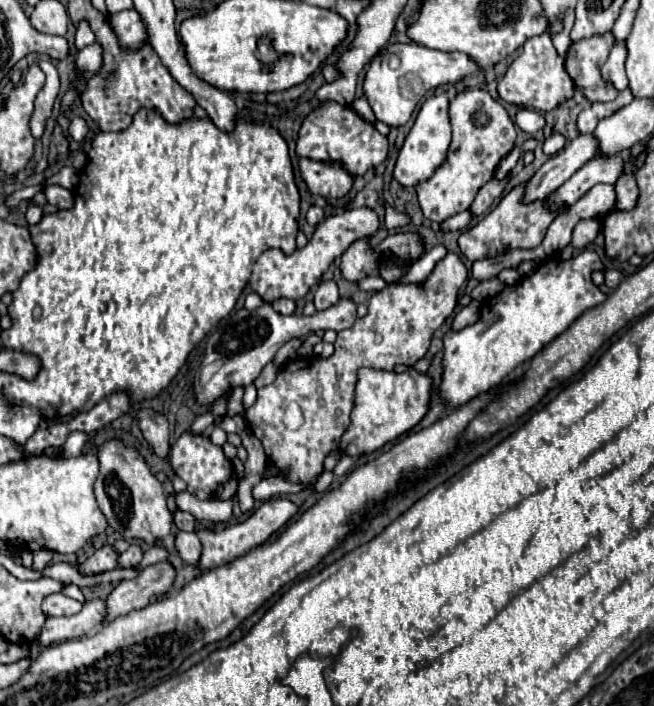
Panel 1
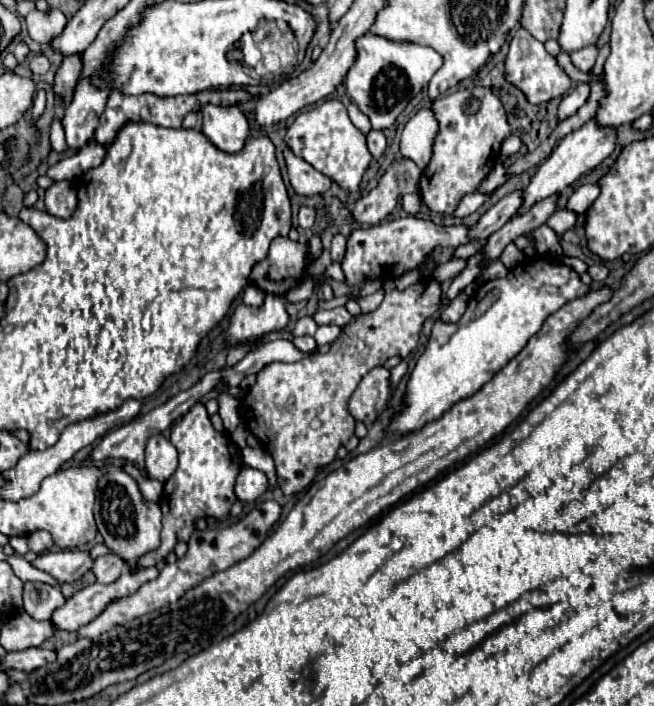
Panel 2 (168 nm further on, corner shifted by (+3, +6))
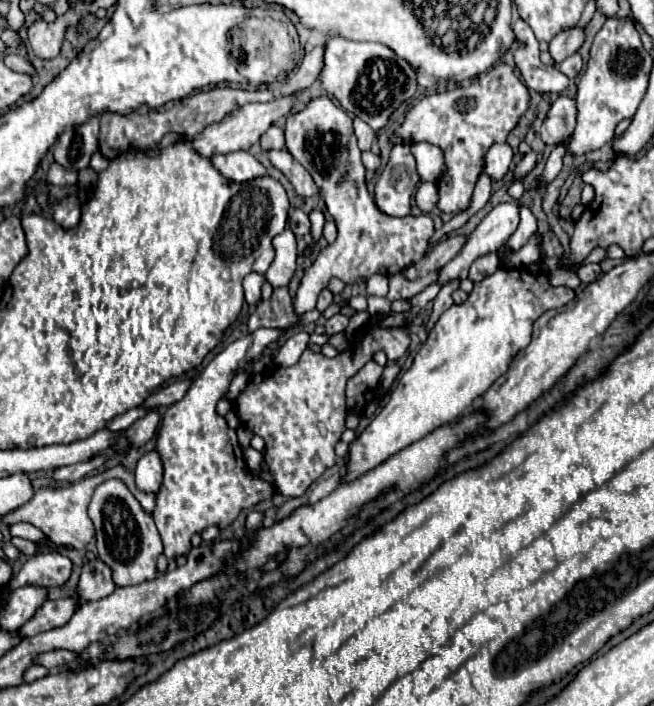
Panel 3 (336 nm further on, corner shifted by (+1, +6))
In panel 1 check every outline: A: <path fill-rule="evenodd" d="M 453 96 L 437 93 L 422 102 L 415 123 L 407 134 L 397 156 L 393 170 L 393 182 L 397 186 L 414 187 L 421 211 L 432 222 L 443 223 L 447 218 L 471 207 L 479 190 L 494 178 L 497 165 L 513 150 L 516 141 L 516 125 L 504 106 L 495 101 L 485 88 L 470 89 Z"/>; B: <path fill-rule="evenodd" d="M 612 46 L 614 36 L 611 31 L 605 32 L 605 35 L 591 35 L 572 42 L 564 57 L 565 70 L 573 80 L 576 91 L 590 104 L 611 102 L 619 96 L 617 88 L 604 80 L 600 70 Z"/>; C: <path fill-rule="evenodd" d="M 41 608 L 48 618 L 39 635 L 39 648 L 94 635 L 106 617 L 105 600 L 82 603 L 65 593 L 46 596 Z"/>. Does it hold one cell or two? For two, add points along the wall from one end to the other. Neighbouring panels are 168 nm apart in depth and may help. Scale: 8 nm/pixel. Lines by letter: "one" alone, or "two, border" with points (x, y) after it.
A: two, border (450, 98), (447, 111), (451, 126), (451, 140), (446, 156), (430, 176), (414, 187)
B: one
C: two, border (83, 603), (80, 610), (76, 613), (48, 617)

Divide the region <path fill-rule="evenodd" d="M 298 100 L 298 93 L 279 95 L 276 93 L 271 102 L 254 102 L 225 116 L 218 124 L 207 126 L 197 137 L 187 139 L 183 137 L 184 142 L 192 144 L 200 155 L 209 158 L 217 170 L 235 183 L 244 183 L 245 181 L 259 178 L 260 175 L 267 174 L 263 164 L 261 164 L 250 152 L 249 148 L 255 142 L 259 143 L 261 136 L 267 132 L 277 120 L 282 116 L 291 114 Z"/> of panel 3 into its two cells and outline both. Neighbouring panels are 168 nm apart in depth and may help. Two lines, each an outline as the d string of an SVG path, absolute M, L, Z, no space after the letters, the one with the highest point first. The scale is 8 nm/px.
M276 93L271 102L254 102L242 106L225 116L218 124L207 126L197 137L193 139L183 137L182 141L192 144L192 147L195 147L195 150L199 151L200 155L204 155L205 158L209 159L214 154L228 154L235 150L248 150L255 142L259 143L264 132L267 132L277 120L280 120L282 116L286 116L286 114L291 114L296 100L298 100L298 93L288 95Z
M235 150L228 154L214 154L211 161L224 177L235 183L244 183L245 181L259 178L260 175L267 174L263 164L249 150Z

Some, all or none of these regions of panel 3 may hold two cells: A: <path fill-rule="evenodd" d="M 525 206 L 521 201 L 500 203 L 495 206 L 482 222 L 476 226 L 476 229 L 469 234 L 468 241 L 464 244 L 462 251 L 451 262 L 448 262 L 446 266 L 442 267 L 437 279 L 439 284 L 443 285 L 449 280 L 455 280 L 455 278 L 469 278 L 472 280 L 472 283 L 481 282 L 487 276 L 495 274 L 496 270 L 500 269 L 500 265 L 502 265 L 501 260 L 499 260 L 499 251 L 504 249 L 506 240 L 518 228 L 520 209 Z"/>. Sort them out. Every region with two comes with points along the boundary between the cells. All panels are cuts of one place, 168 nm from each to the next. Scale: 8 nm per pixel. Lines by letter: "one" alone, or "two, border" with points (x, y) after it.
A: two, border (498, 253), (492, 251), (480, 255), (469, 266), (467, 277)

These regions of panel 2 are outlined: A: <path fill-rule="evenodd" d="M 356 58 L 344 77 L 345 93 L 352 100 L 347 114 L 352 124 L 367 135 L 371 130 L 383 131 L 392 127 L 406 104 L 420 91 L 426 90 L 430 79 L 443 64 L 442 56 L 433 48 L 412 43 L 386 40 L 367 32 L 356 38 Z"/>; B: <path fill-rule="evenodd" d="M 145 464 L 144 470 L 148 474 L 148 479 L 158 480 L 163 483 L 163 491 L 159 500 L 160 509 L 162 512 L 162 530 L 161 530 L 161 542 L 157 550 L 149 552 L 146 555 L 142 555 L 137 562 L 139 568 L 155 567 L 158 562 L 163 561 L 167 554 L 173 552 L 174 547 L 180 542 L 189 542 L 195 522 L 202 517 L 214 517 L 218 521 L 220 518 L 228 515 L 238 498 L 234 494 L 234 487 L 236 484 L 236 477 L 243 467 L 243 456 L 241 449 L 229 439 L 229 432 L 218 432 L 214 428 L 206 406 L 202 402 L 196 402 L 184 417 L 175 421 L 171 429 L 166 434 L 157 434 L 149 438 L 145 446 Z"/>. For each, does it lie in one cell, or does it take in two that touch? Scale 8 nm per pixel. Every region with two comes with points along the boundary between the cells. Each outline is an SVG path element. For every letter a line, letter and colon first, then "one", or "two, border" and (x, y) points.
A: two, border (352, 103), (367, 117), (372, 129)
B: two, border (167, 435), (177, 454), (177, 466), (163, 483)

